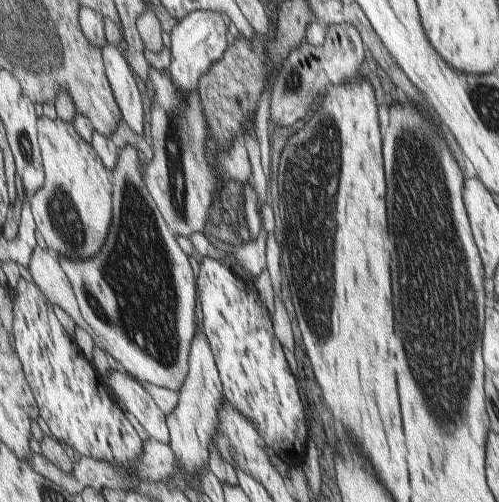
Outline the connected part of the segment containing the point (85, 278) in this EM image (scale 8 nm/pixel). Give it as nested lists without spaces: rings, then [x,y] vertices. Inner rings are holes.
[[[129,144],[120,150],[120,158],[118,164],[113,170],[113,181],[114,181],[114,221],[110,227],[110,235],[106,239],[106,243],[102,247],[102,250],[94,255],[93,258],[81,259],[81,258],[69,258],[65,256],[59,256],[60,264],[63,269],[66,270],[70,277],[71,283],[73,284],[83,317],[85,321],[91,326],[91,336],[95,343],[102,348],[121,365],[122,370],[129,373],[135,379],[140,382],[146,382],[153,386],[159,386],[174,392],[179,393],[182,387],[186,383],[186,379],[190,375],[190,353],[192,352],[192,344],[194,343],[195,336],[197,333],[197,277],[193,273],[193,267],[189,263],[189,257],[185,255],[183,247],[180,243],[177,243],[177,237],[171,233],[169,224],[162,214],[161,207],[155,201],[151,195],[150,189],[146,184],[144,178],[143,163],[139,163],[139,149],[133,144]]]

